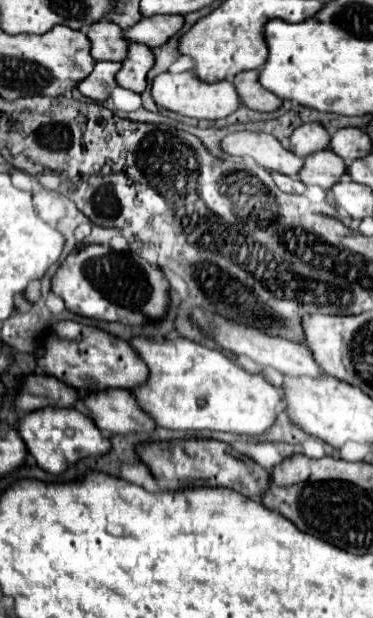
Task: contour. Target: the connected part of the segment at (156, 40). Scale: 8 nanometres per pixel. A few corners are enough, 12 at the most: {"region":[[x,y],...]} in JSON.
{"region":[[151,16],[125,38],[155,48],[173,38],[183,16]]}

